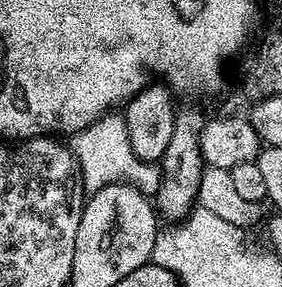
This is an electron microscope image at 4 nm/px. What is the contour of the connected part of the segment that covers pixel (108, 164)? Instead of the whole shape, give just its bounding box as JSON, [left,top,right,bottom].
[70,114,161,198]

